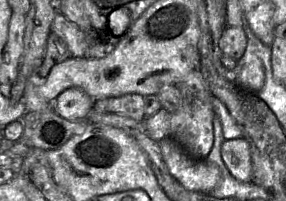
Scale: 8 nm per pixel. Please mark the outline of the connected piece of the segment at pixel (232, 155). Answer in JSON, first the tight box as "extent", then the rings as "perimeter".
{"extent":[221,138,252,181],"perimeter":[[[243,138],[225,139],[221,146],[222,159],[237,180],[252,181],[250,145]]]}

